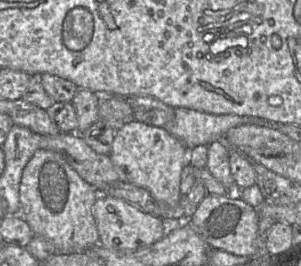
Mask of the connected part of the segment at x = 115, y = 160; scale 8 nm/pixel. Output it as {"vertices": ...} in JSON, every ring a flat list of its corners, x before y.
{"vertices":[[132,121,118,130,109,154,119,180,146,189,158,202,177,206,181,199,181,173,187,164,189,150,165,128]]}

